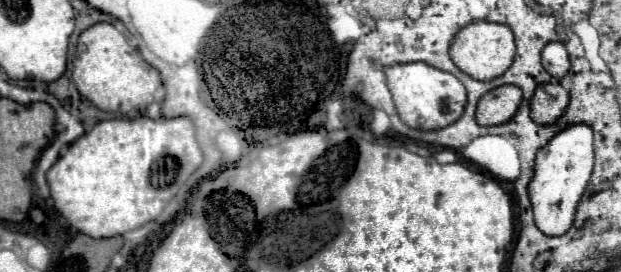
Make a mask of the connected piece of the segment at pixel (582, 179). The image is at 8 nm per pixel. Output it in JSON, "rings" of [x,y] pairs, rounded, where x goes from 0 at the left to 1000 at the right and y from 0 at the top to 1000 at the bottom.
{"rings":[[[942,456],[913,463],[881,537],[865,559],[862,654],[852,676],[852,721],[862,779],[862,824],[878,868],[907,868],[923,824],[932,735],[955,632],[955,485]]]}

